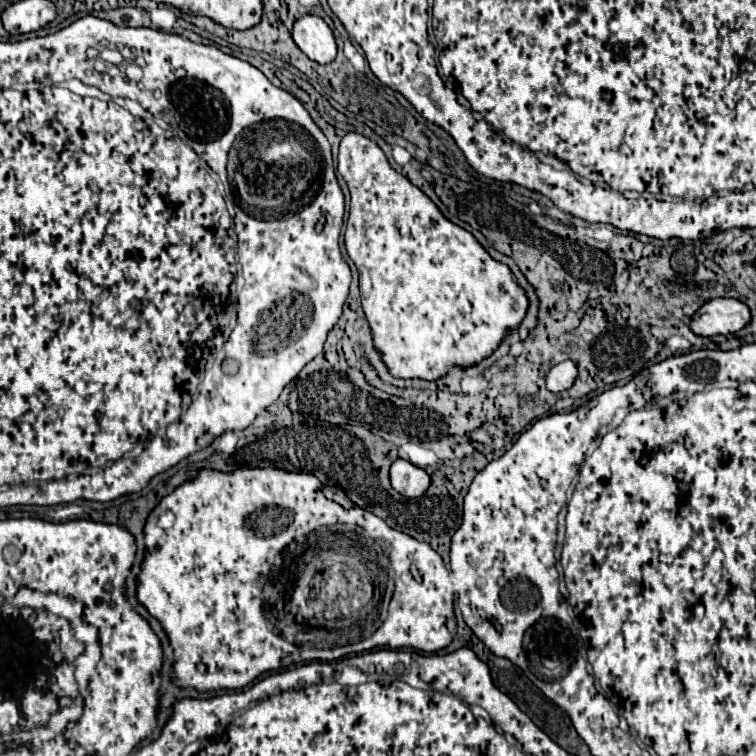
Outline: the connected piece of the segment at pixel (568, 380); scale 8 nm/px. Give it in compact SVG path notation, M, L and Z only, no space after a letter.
M565 360L557 366L553 366L547 374L547 390L553 392L553 394L559 394L559 392L565 392L573 386L577 378L577 366L571 362L571 360Z

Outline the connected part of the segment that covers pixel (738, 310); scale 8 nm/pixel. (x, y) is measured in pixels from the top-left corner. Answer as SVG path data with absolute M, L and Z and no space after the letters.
M715 298L705 302L691 318L691 330L697 336L733 334L751 320L749 308L735 298Z

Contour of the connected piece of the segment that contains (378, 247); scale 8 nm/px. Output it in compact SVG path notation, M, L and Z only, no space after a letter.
M349 132L339 144L337 170L351 194L349 220L345 226L345 248L359 270L359 288L365 318L371 326L373 346L395 378L439 380L453 366L471 368L489 358L509 334L523 322L529 298L517 284L507 264L493 260L477 238L465 228L449 222L441 210L395 172L383 150L363 134Z

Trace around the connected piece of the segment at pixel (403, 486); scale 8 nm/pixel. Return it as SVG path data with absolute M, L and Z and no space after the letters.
M395 460L391 466L391 488L407 498L417 498L429 488L429 474L407 460Z

